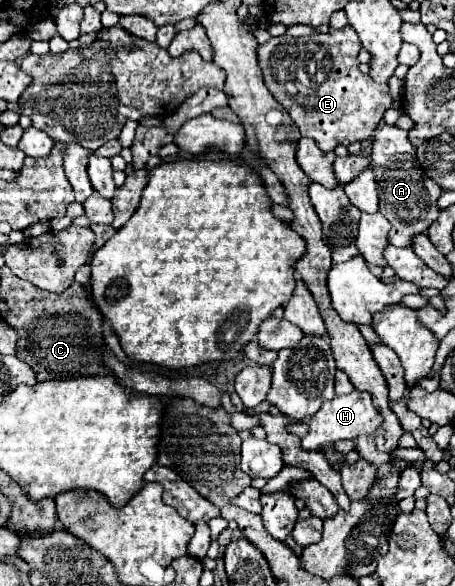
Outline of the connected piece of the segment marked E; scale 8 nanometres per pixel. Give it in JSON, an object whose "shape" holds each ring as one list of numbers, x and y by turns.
{"shape":[[304,24,290,26,284,36,272,38,258,46,258,64,264,74,266,88,288,110,302,138,316,140,324,152,338,144,362,142,374,136,384,112,392,106,386,84,376,84,358,70,358,52,362,44,350,26,326,34]]}

